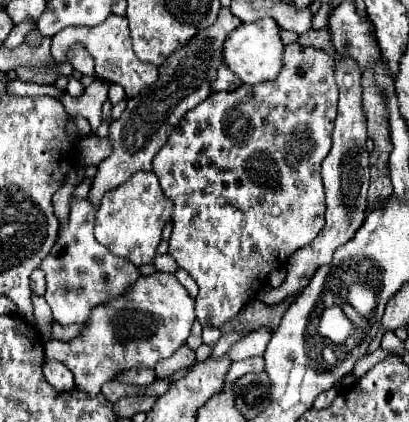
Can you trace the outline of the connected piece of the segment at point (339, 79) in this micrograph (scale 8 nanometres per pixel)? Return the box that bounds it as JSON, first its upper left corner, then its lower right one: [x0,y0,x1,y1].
[258,58,368,304]

